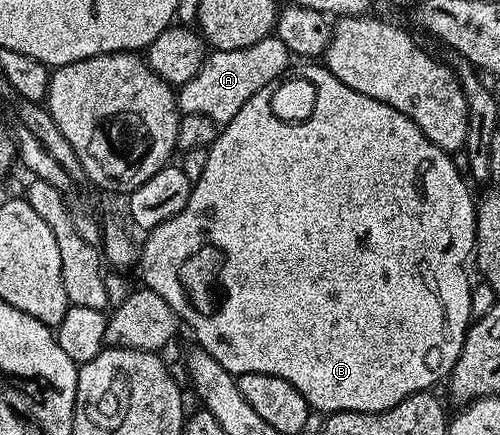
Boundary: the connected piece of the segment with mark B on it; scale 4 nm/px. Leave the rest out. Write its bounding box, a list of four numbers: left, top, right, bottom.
[138,62,476,414]

